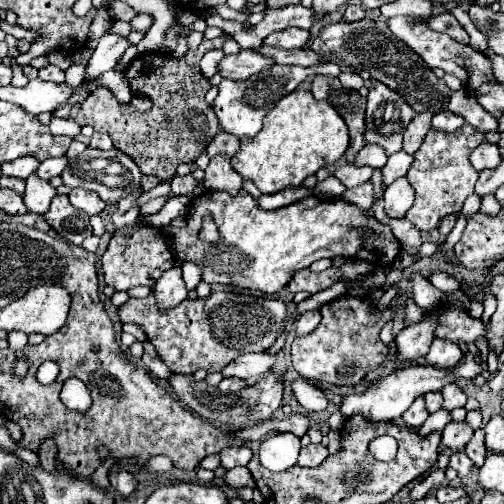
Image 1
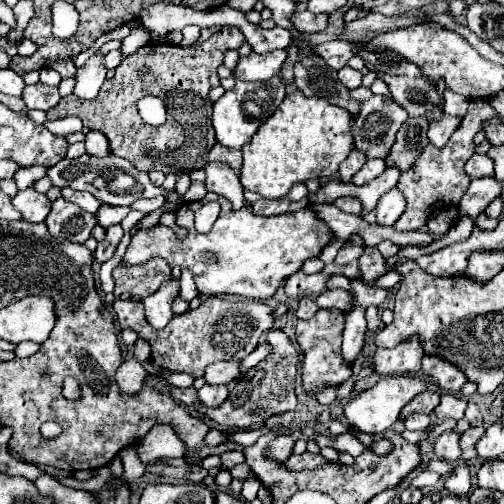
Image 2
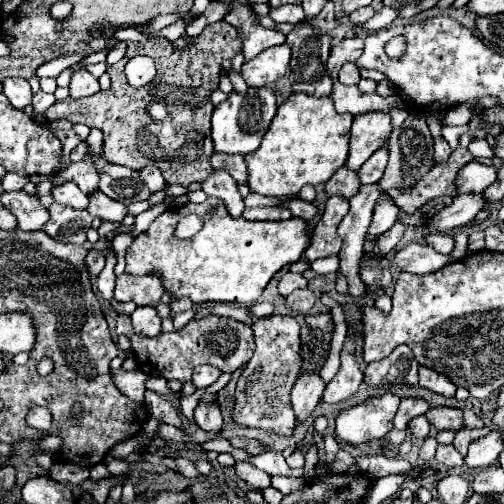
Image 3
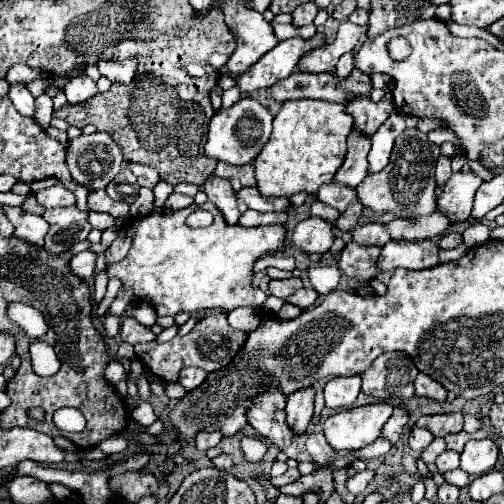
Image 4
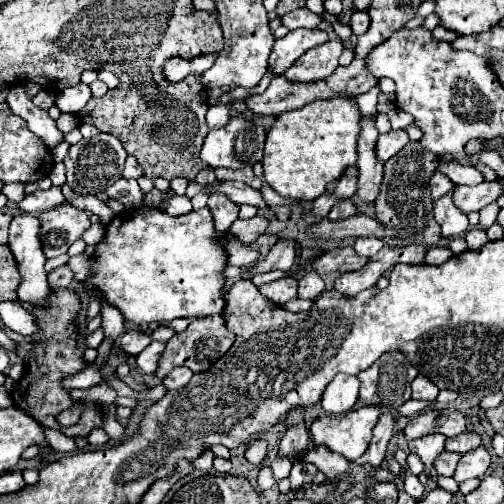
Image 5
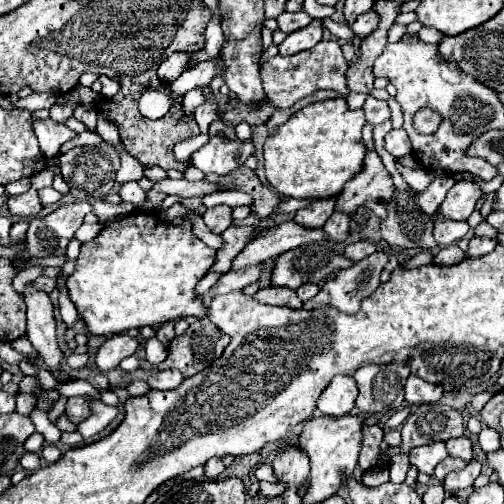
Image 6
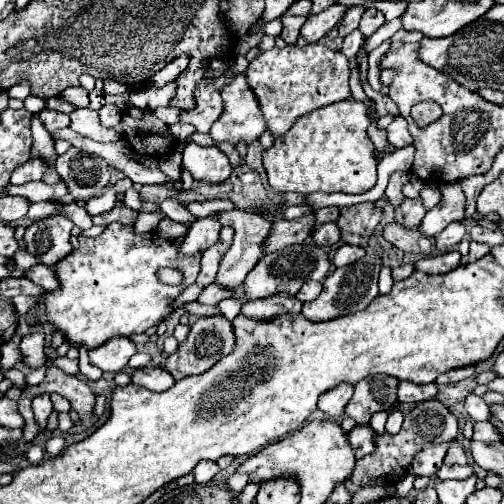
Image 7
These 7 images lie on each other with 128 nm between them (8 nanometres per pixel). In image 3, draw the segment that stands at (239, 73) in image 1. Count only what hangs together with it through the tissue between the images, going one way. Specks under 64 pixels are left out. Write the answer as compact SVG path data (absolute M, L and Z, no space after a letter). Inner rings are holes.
M288 44L272 46L256 58L242 64L242 78L248 86L268 86L282 78L288 70L290 48Z

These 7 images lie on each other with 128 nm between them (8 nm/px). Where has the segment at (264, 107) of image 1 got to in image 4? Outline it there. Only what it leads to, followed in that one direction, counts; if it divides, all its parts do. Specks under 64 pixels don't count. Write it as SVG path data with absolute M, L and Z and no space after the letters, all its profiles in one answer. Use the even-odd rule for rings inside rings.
M242 98L230 108L218 110L210 120L210 134L206 142L206 152L210 158L224 160L228 164L250 164L258 152L264 148L272 132L272 114L258 100Z

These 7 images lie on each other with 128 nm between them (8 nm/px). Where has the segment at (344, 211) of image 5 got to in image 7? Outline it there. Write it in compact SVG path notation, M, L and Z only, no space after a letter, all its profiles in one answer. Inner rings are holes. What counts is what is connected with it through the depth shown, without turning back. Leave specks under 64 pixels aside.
M328 222L328 224L322 224L320 228L316 228L316 232L312 234L312 240L318 244L318 246L332 246L336 242L340 242L340 228L336 222Z

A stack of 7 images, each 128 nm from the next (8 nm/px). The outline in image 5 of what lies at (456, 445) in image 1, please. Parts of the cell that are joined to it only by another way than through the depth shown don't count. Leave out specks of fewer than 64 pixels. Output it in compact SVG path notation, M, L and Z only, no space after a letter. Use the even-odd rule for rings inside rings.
M442 452L436 460L434 460L434 470L440 474L440 476L454 476L454 470L456 470L456 464L460 460L460 454L456 452Z

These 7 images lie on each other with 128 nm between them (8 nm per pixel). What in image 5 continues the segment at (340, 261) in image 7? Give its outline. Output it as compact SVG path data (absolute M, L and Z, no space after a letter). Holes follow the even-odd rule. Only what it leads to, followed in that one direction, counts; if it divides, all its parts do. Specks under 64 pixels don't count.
M356 238L356 240L354 240L354 250L356 250L356 254L368 256L368 258L376 256L376 252L378 252L382 246L384 246L384 242L382 242L380 238Z

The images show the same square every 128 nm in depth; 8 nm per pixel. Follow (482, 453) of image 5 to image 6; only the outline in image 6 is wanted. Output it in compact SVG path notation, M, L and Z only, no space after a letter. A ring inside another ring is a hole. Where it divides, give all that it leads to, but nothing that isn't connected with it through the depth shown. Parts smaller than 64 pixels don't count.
M472 458L472 460L466 464L466 468L454 470L454 472L450 472L450 474L446 476L446 480L444 480L446 492L460 490L460 488L464 488L464 486L472 486L474 480L480 476L480 472L482 472L482 462L476 460L476 458Z

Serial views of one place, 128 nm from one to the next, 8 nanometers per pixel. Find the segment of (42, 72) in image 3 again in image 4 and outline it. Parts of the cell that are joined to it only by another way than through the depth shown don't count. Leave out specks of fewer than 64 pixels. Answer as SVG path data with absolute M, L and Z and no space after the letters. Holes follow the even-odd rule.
M14 64L8 74L6 74L6 80L12 84L12 82L22 82L22 84L28 84L36 78L42 76L42 70L40 68L30 68L26 64Z

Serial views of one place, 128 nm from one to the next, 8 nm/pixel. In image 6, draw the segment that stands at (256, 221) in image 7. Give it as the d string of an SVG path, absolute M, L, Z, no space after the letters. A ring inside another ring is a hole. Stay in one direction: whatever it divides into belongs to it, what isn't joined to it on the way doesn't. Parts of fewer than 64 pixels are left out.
M282 222L274 228L258 228L258 236L234 258L232 270L256 266L260 262L268 262L272 256L288 252L298 246L328 242L328 234L324 228L304 228L296 222Z

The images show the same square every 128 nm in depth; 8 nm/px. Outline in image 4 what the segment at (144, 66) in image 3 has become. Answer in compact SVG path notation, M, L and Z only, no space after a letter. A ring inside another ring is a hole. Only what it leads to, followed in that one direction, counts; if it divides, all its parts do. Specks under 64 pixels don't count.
M130 58L124 62L112 62L112 60L100 60L98 62L100 74L110 78L110 80L120 80L124 84L130 84L134 80L136 68L138 68L138 60Z

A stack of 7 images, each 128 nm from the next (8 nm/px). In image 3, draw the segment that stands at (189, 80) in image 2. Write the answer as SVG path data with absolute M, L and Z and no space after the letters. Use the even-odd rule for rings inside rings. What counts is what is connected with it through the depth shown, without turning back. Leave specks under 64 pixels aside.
M221 20L209 28L205 28L198 36L192 40L192 46L188 46L186 50L176 50L168 40L158 38L158 40L148 40L144 44L134 45L130 42L128 50L122 62L113 64L107 70L112 78L112 88L101 90L98 94L89 97L73 99L70 96L63 101L56 101L45 113L45 117L52 120L66 119L74 124L86 124L90 128L98 128L104 134L104 158L108 162L116 162L134 170L142 170L146 166L156 166L166 184L180 184L180 186L188 186L192 182L204 182L210 174L212 174L212 166L210 166L210 156L214 154L214 146L212 146L212 138L210 138L210 118L214 112L214 106L210 102L210 92L218 90L218 82L220 82L220 70L222 70L222 60L230 60L234 58L238 52L242 50L242 40L238 38L238 32L230 24L226 24ZM136 54L146 54L156 62L156 78L154 82L150 82L150 88L134 88L128 84L124 73L126 63ZM150 100L158 100L164 102L168 108L168 118L164 122L154 122L148 112L146 105ZM186 142L186 154L170 154L176 152L184 146Z

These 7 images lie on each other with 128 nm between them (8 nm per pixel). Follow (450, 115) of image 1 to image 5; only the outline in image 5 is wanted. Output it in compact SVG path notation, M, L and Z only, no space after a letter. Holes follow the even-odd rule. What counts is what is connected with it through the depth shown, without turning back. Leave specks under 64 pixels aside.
M436 172L432 176L432 180L430 180L430 190L432 190L432 198L434 200L438 200L444 194L448 194L452 188L454 188L452 180L446 174L442 174L442 172Z

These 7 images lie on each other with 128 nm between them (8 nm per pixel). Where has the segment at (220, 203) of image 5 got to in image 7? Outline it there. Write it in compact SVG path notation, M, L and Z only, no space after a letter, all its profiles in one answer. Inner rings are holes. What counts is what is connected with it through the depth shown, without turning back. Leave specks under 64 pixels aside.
M216 214L206 216L202 220L196 220L196 224L188 230L188 236L180 244L180 252L182 254L196 254L200 250L210 248L212 244L218 242L220 228L222 228L222 224L218 222Z

